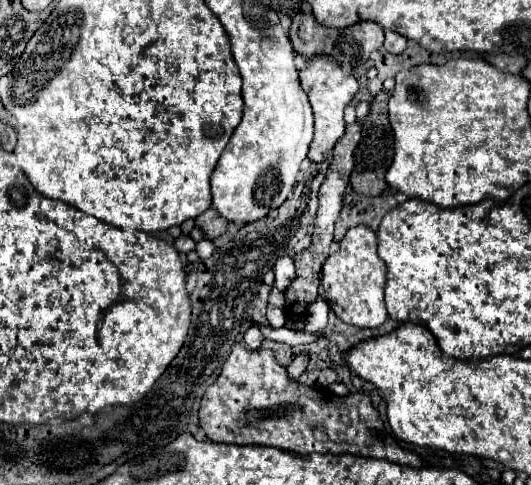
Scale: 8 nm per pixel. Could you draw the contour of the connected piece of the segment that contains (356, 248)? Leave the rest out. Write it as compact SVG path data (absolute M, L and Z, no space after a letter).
M354 226L340 240L336 252L332 252L322 268L322 286L330 296L330 306L346 324L358 328L378 328L388 318L384 306L386 266L376 254L376 234L366 226Z

